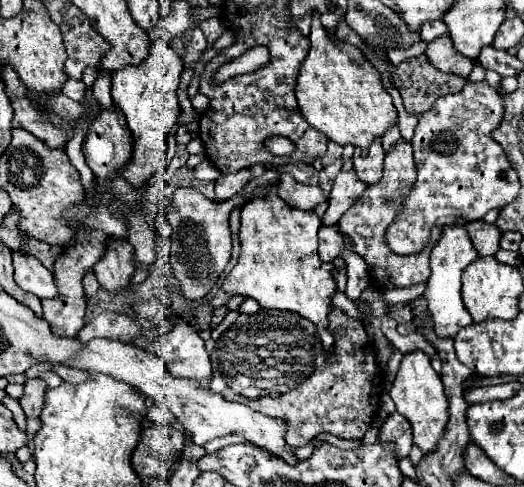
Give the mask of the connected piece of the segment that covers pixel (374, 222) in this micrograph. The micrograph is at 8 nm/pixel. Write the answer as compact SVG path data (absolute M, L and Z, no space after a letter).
M398 139L398 143L386 153L384 159L384 175L376 185L370 185L360 199L342 215L338 227L342 233L346 233L352 243L354 243L354 251L364 257L364 261L368 263L368 271L370 277L380 283L378 289L386 289L388 281L386 279L394 279L394 287L410 287L410 285L418 285L418 283L426 283L430 277L430 253L434 245L438 242L442 234L442 227L436 226L432 228L428 247L422 253L416 255L396 255L388 249L386 241L384 241L384 231L388 229L388 225L392 223L396 211L400 209L400 201L404 199L404 195L408 193L408 189L412 187L412 181L416 179L416 165L412 159L412 145L406 139Z

